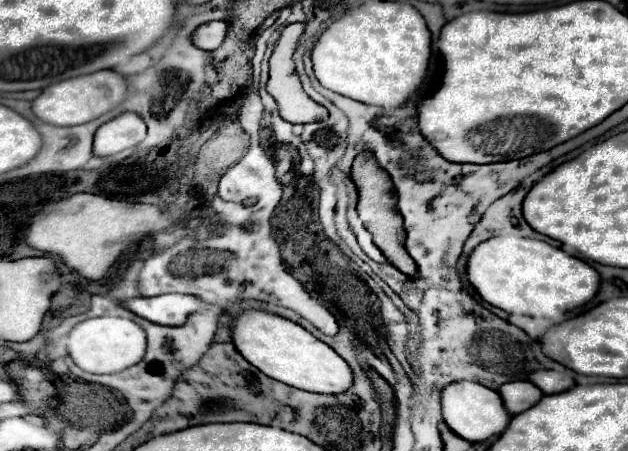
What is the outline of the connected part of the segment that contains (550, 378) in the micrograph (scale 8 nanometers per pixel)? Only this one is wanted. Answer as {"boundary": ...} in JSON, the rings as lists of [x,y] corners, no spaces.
{"boundary":[[[540,369],[540,371],[532,371],[528,375],[528,381],[534,383],[542,393],[556,393],[556,391],[566,391],[574,385],[574,379],[566,373],[558,373],[558,371],[548,371],[548,369]]]}

